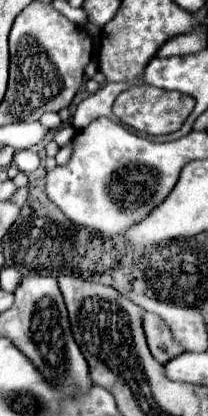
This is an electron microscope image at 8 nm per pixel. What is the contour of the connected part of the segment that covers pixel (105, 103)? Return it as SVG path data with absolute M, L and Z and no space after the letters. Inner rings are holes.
M106 83L97 92L91 94L89 97L78 103L78 109L74 113L74 119L72 119L72 125L74 129L84 129L86 125L90 125L94 119L100 117L108 117L114 123L118 123L128 130L138 132L133 127L127 126L122 123L118 117L113 114L112 107L116 97L128 89L128 83Z

